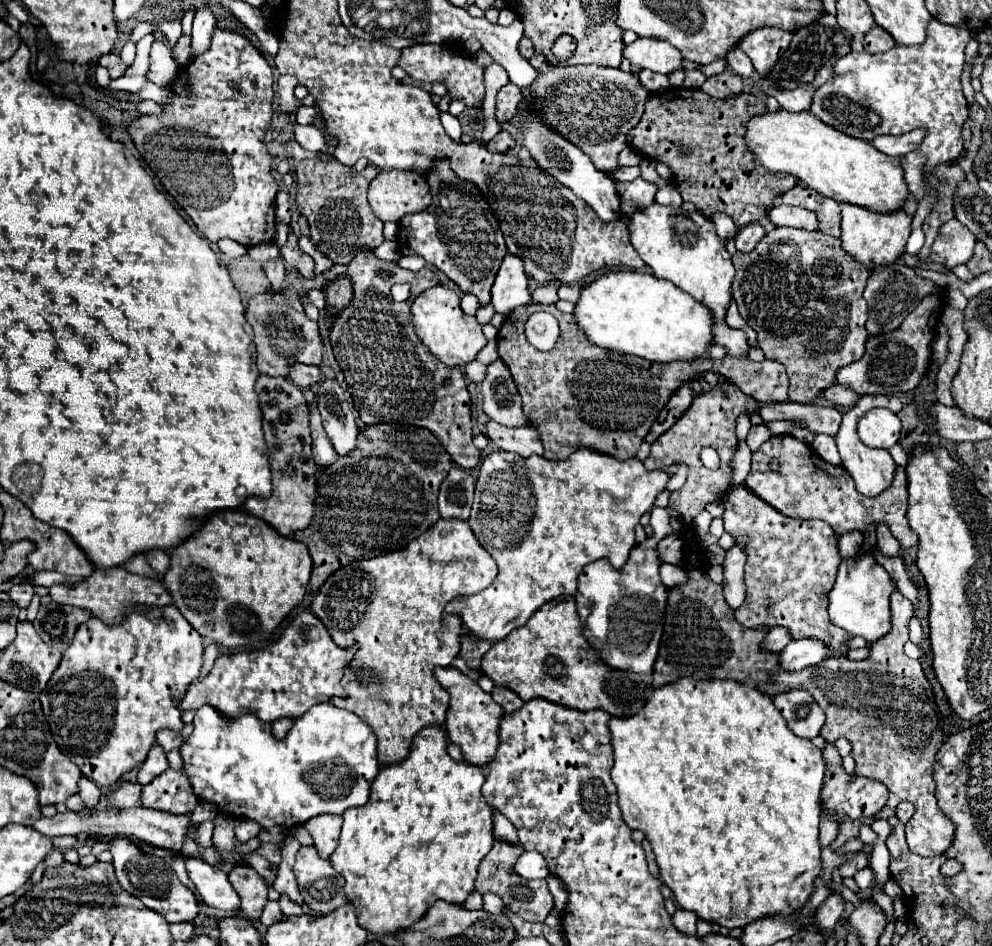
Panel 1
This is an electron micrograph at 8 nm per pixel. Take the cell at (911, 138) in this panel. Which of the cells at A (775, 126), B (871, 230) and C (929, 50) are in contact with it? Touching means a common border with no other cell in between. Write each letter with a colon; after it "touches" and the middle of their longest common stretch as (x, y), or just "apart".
A: touches (883, 152)
B: apart
C: touches (905, 133)

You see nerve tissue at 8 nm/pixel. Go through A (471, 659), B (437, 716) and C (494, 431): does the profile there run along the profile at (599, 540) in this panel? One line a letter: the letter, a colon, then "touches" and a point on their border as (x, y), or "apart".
A: touches (479, 639)
B: touches (474, 593)
C: touches (519, 455)

